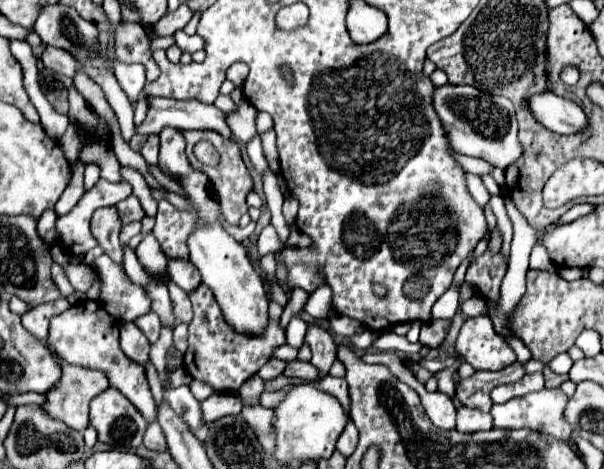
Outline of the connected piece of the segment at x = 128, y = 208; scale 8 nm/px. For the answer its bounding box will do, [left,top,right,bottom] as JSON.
[116,195,146,225]

